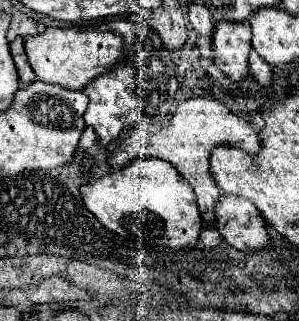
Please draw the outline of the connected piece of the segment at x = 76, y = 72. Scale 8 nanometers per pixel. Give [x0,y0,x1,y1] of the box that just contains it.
[26,19,138,89]

